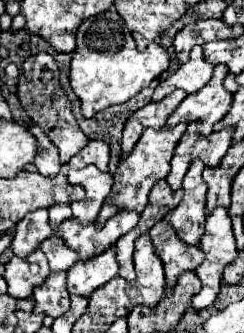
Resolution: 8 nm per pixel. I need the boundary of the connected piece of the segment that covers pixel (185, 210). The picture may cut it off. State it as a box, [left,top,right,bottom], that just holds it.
[165,162,207,244]

